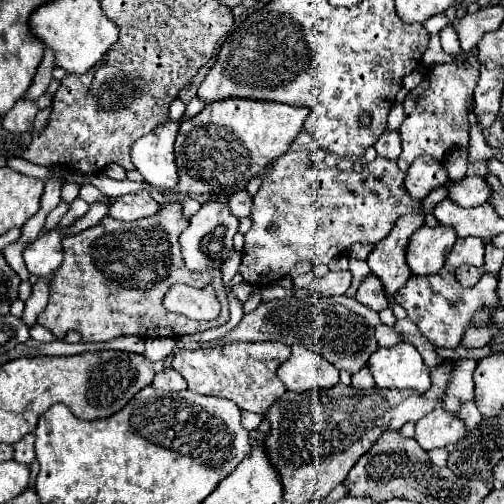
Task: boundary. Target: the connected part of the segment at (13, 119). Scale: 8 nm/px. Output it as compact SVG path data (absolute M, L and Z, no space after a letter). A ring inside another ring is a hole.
M18 100L14 104L14 108L10 108L2 120L2 126L4 130L10 130L10 132L28 132L32 128L32 122L34 122L34 116L36 116L38 108L32 100Z

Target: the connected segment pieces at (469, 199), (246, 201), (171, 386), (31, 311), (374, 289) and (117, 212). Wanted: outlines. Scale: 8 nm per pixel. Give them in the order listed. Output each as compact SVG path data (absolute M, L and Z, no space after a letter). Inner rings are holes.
M466 176L456 184L448 184L448 198L458 206L466 206L466 208L488 202L490 194L492 194L490 186L486 184L484 178L478 178L478 176L470 176L470 178Z
M242 190L242 192L236 192L236 194L228 200L228 204L230 204L230 210L232 210L234 216L244 218L244 216L250 214L250 208L252 208L252 196L250 196L246 190Z
M166 368L164 372L158 372L152 380L152 386L158 390L168 390L168 392L178 392L184 390L188 384L182 378L182 374L178 374L174 368Z
M52 274L42 276L42 278L36 280L36 284L32 284L32 296L26 300L26 308L24 308L24 314L22 314L22 320L24 320L28 326L34 326L34 324L36 324L38 314L40 314L40 312L46 308L46 304L48 304L50 280L52 280Z
M368 274L368 276L360 282L358 292L356 292L354 298L356 298L360 304L364 304L364 306L368 306L368 308L372 308L372 310L376 310L376 312L388 308L388 304L390 304L388 298L386 298L386 294L384 294L382 282L380 282L374 274Z
M140 190L136 194L126 194L114 200L114 204L110 206L110 214L116 220L138 220L138 218L146 218L152 216L160 210L160 204L146 192Z

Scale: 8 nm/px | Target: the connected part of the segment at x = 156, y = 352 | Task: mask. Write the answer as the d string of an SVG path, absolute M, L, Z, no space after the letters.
M146 338L145 357L151 362L162 360L173 350L175 345L175 338Z

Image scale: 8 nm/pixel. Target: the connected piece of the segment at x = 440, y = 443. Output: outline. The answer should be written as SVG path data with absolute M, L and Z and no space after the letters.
M438 404L428 416L416 422L414 440L430 452L432 448L444 448L448 444L456 444L464 438L464 422L460 418L450 416L442 404Z

